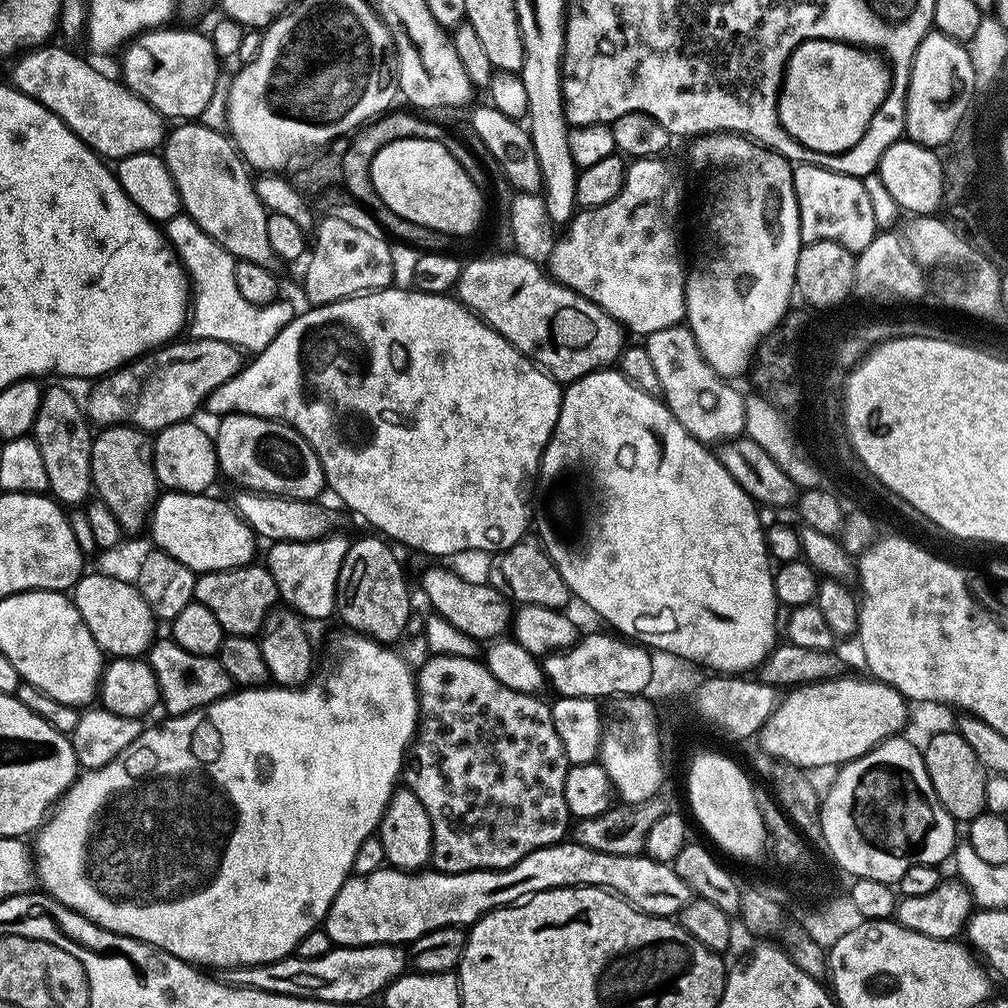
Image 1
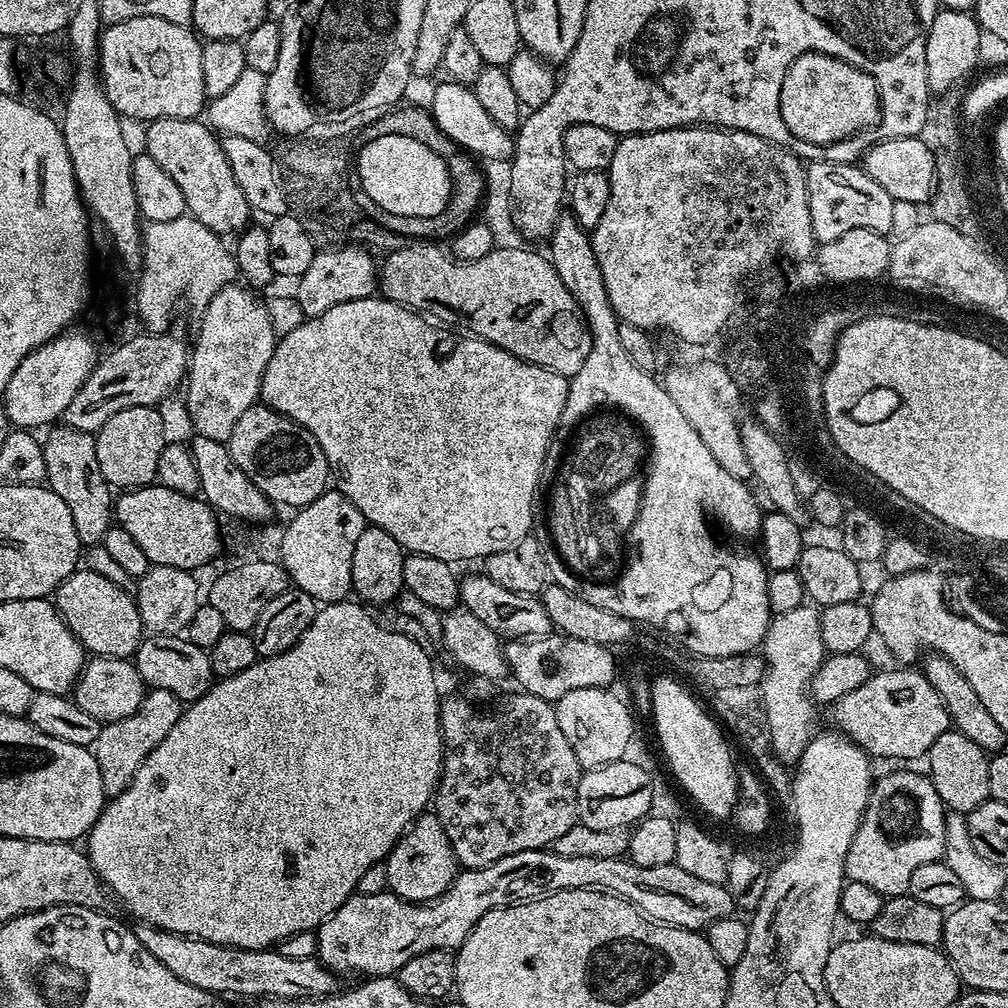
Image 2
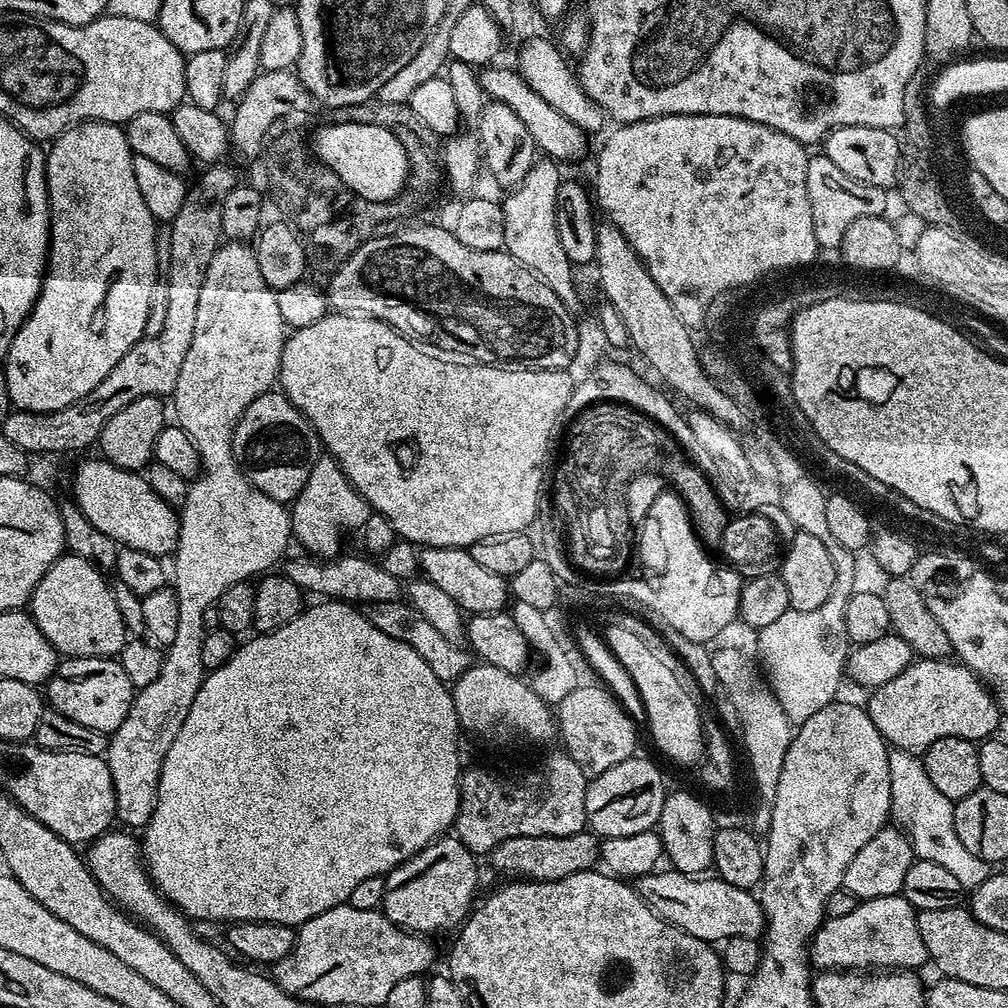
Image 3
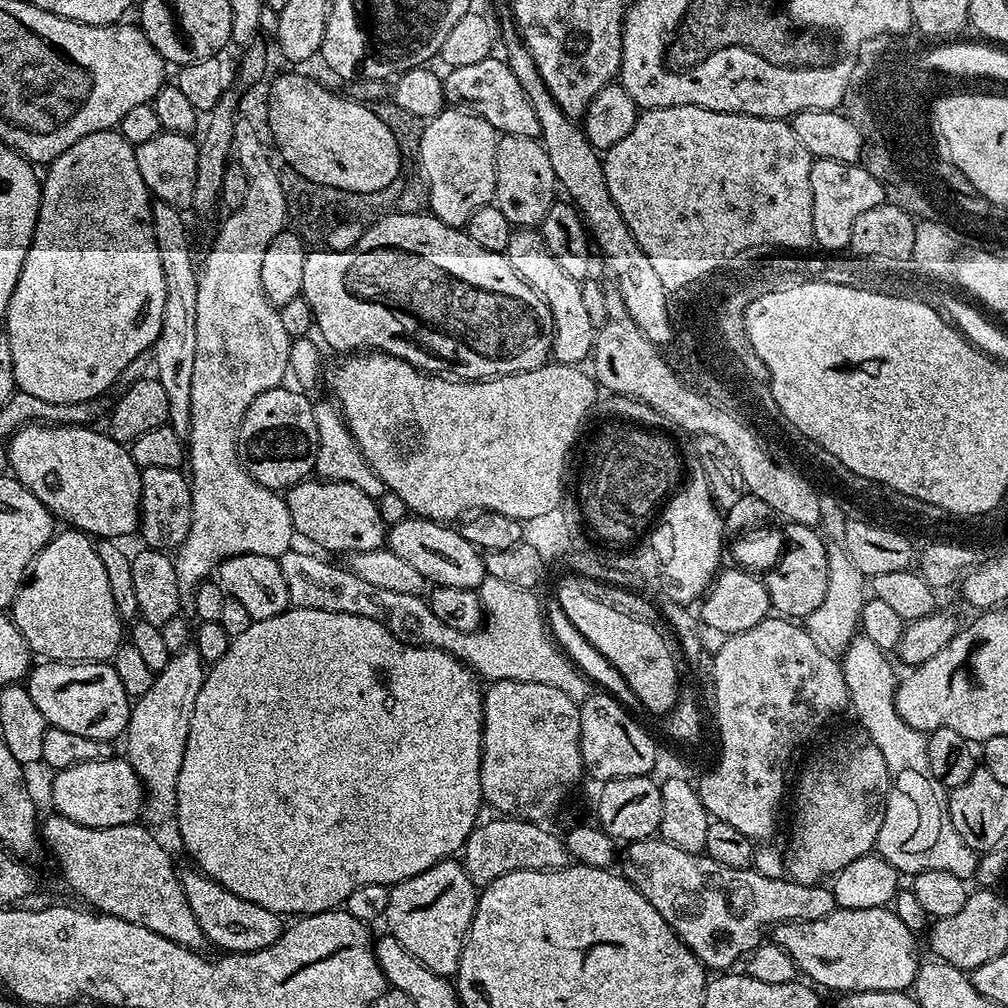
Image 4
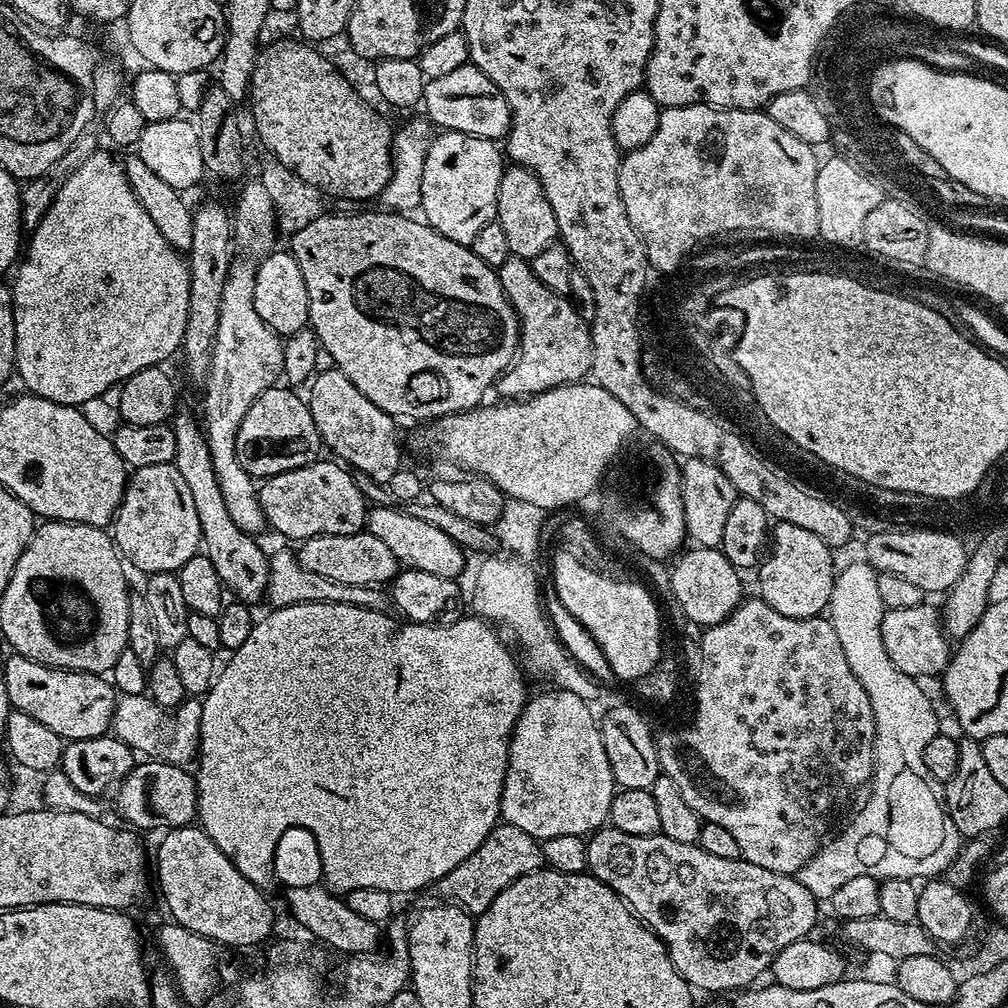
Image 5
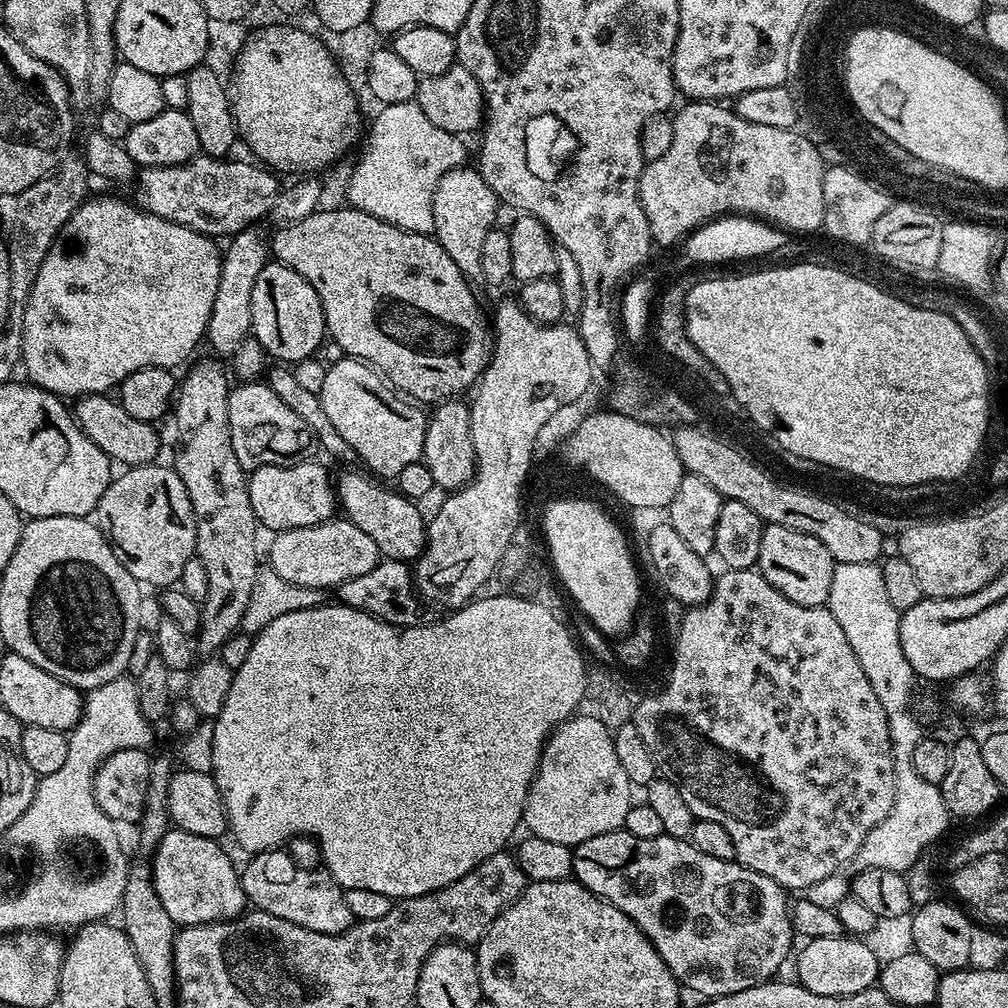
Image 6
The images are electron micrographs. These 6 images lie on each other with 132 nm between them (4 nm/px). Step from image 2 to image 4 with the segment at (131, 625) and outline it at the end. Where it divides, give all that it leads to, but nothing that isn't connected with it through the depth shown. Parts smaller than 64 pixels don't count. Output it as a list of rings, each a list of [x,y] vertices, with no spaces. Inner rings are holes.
[[[75,530],[57,531],[52,541],[32,560],[30,575],[16,591],[10,605],[12,621],[18,626],[28,649],[48,662],[83,662],[95,664],[111,661],[120,649],[122,621],[110,594],[110,582],[102,558],[98,558],[93,537]]]

